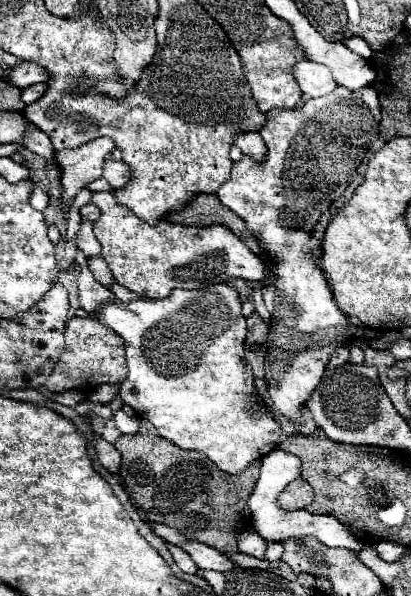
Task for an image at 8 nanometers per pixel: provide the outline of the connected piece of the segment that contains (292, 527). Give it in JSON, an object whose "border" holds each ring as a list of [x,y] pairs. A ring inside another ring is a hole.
{"border":[[[280,448],[272,450],[262,458],[260,466],[260,478],[256,480],[254,492],[248,498],[250,514],[252,514],[252,526],[256,528],[262,538],[266,541],[280,542],[288,538],[308,538],[314,536],[322,544],[330,548],[346,548],[359,552],[363,548],[363,542],[358,540],[341,522],[334,516],[316,516],[306,510],[296,510],[296,512],[286,512],[278,506],[278,494],[288,486],[288,482],[300,478],[300,460],[294,454],[288,454]]]}

